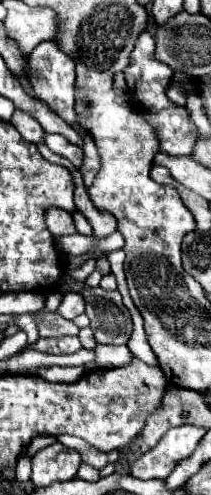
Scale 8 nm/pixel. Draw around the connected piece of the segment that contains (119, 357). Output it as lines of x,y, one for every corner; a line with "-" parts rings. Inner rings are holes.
96,346
96,364
98,368
120,368
132,362
132,352
128,346

